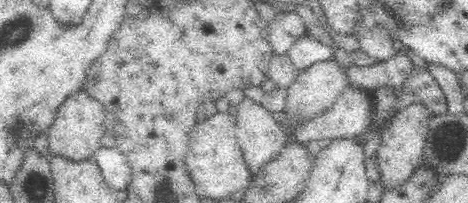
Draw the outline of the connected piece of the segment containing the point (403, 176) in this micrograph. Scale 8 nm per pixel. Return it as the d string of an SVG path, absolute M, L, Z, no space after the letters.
M412 102L406 108L395 112L388 125L381 131L381 142L377 148L377 168L381 172L380 182L390 182L390 185L398 185L406 181L414 171L414 166L423 156L426 137L430 132L430 121L436 116L425 102Z

